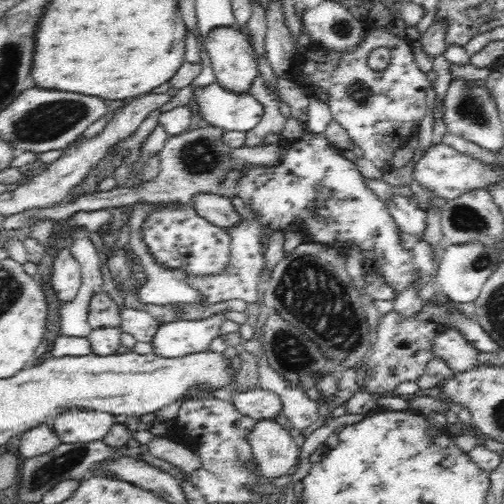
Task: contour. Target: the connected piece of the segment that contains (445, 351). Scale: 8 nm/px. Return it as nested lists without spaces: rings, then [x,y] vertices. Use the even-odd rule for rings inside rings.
[[[457,329],[442,333],[437,341],[437,354],[448,361],[454,372],[470,370],[488,362],[488,358]]]

